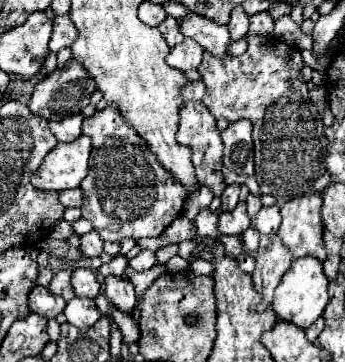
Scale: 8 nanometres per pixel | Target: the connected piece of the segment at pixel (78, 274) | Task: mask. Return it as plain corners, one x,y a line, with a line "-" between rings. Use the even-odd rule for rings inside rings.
77,268
71,276
71,286
75,296
79,298
97,298
99,294
99,280
95,278
95,272
89,268

